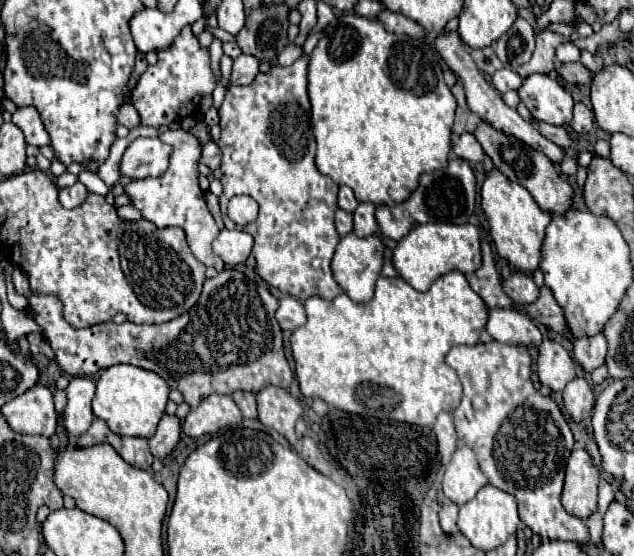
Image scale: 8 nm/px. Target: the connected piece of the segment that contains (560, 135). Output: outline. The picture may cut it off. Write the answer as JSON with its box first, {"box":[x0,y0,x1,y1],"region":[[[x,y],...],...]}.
{"box":[533,118,573,150],"region":[[[533,118],[533,124],[539,126],[539,130],[541,130],[541,134],[543,134],[545,138],[553,140],[553,142],[559,144],[561,148],[567,150],[567,148],[573,146],[573,138],[571,138],[571,134],[569,134],[563,126],[553,126],[553,124],[545,124],[545,122],[537,122],[535,118]]]}

